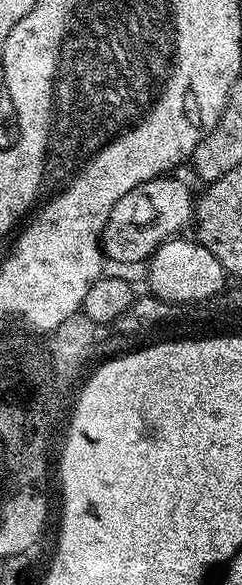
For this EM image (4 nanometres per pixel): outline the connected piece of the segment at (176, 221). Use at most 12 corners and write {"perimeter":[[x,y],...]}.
{"perimeter":[[175,177],[137,185],[109,213],[101,250],[139,263],[192,226]]}

